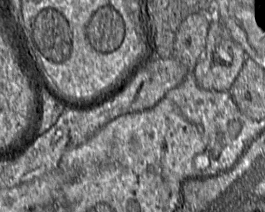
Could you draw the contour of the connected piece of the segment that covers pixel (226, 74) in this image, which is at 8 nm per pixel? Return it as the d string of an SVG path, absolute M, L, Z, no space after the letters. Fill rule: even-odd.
M211 21L205 51L192 72L206 90L230 91L247 58L220 21Z

